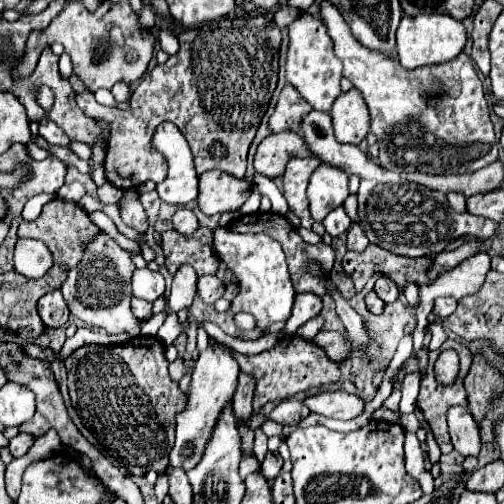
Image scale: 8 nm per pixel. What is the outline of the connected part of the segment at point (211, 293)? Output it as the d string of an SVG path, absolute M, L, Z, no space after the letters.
M204 275L198 277L198 295L204 303L212 305L216 299L220 299L224 293L224 283L216 275Z

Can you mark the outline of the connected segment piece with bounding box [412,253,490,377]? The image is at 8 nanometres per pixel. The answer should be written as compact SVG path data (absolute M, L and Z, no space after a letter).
M478 253L478 255L474 255L474 257L464 259L464 261L458 263L454 269L442 273L436 281L432 281L432 285L420 287L420 309L416 311L416 321L418 321L418 325L416 325L416 329L414 329L412 335L414 335L414 351L416 351L416 355L418 355L418 365L420 365L420 375L422 375L422 377L426 375L426 365L428 365L428 349L426 349L424 343L422 343L422 341L424 341L424 327L426 327L428 315L430 315L432 307L434 307L434 299L438 299L438 297L448 297L448 295L454 295L456 299L462 299L462 297L466 297L466 295L478 291L478 289L482 287L484 277L486 277L488 271L490 271L490 255L488 255L488 253Z

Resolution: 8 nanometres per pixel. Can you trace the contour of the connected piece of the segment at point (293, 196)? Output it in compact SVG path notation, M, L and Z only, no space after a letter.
M292 157L286 165L284 171L284 197L288 201L288 207L300 217L302 225L308 231L314 231L318 235L324 235L324 225L316 223L310 213L308 213L308 203L306 203L306 185L312 175L312 171L320 165L316 157L310 159L298 159Z

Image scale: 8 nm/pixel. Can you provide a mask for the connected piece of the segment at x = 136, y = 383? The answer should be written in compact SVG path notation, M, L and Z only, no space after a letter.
M138 335L122 345L80 347L64 361L72 407L84 423L86 439L116 467L122 467L130 475L146 475L148 471L162 473L166 469L174 443L174 417L186 403L186 395L180 385L168 377L168 359L164 351L166 349L160 339Z

